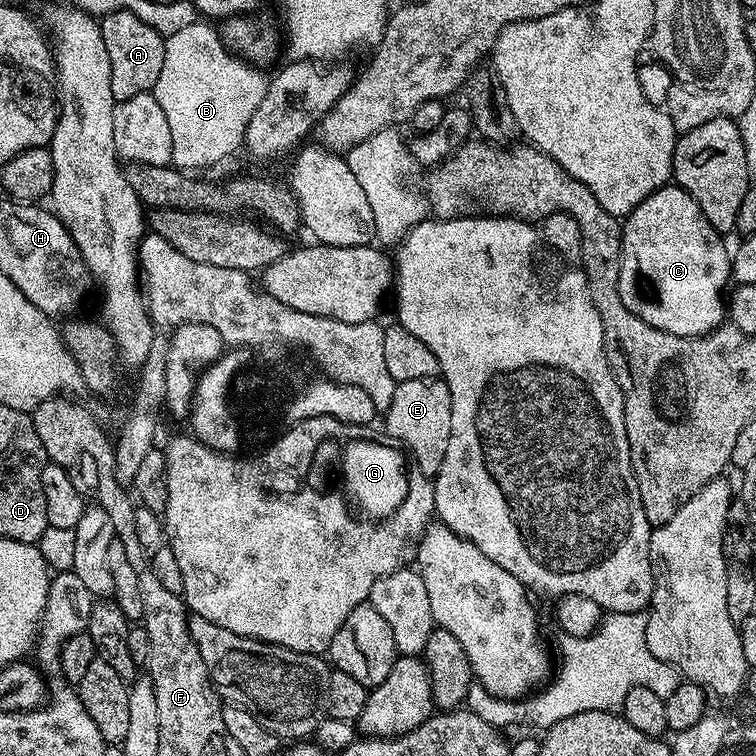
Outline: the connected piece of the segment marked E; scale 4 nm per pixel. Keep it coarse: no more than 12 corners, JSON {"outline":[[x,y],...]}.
{"outline":[[442,378],[397,384],[384,428],[435,477],[450,442]]}

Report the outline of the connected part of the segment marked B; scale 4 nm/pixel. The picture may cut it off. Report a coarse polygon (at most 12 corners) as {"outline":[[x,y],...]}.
{"outline":[[208,22],[170,34],[152,96],[172,164],[241,151],[269,77]]}

